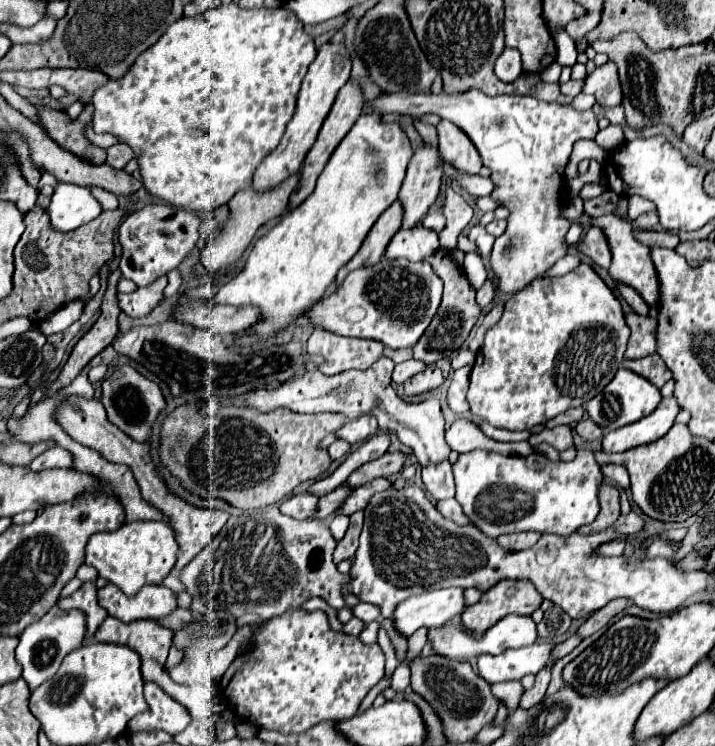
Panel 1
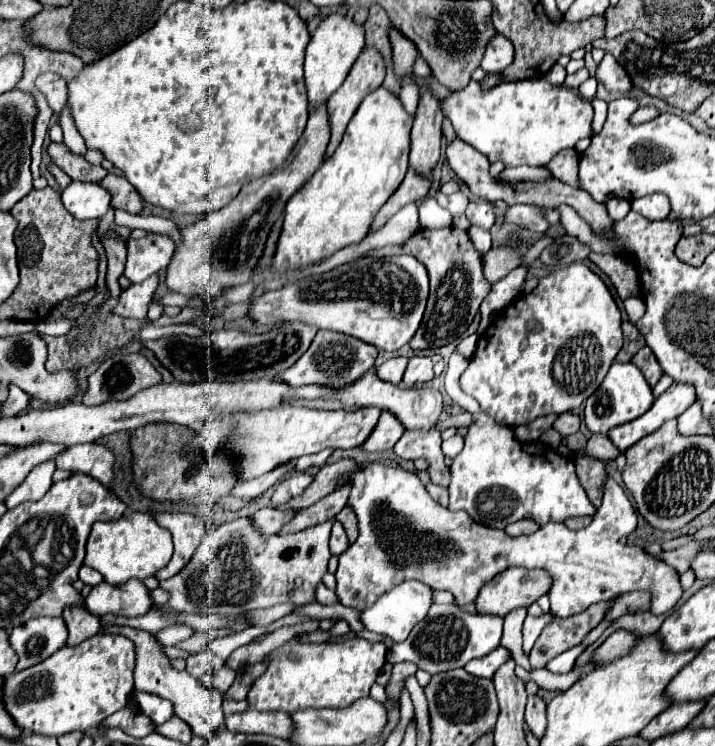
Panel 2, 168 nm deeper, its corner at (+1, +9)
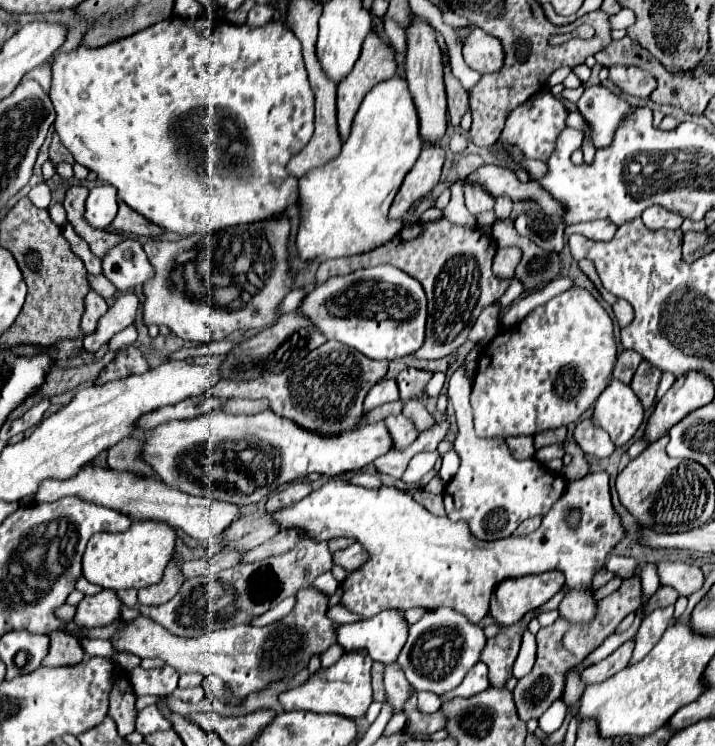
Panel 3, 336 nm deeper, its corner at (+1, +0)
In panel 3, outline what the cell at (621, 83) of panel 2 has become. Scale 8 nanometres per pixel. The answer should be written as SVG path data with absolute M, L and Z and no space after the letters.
M613 65L613 67L609 67L609 77L625 93L635 95L635 97L643 97L643 99L649 97L657 87L657 79L651 73L641 71L639 67Z

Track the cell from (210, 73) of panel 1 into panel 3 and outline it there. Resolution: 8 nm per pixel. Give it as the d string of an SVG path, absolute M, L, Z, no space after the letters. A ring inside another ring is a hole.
M169 17L159 21L143 31L137 31L131 37L113 41L103 47L87 47L79 45L73 51L57 53L51 65L51 103L57 111L55 131L61 137L61 143L73 153L75 161L89 171L97 173L97 179L111 183L119 191L119 199L127 203L133 211L147 217L151 223L173 231L177 235L195 235L217 231L235 225L249 225L259 221L279 219L283 213L291 217L299 203L299 187L297 177L287 171L287 163L291 155L299 153L303 145L311 139L313 133L313 91L307 81L303 55L299 39L279 23L267 23L263 27L247 27L247 25L231 25L225 21L205 23L203 19L185 19L185 17ZM243 157L243 163L237 161Z

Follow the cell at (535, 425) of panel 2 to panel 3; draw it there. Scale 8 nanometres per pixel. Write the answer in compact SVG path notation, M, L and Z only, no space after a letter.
M509 437L505 443L513 449L513 455L519 459L527 459L527 457L535 455L535 449L531 445L531 437Z

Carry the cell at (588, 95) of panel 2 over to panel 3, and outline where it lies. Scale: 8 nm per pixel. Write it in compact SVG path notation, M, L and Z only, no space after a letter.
M603 85L585 87L585 93L577 101L577 109L589 125L589 137L595 149L609 147L621 119L635 111L621 95L615 95Z

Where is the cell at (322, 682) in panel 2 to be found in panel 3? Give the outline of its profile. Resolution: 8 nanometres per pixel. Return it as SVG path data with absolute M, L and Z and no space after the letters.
M345 653L333 667L321 669L307 679L305 685L281 693L279 701L287 709L301 709L313 713L335 713L349 719L365 717L373 695L371 695L371 657L361 653Z

